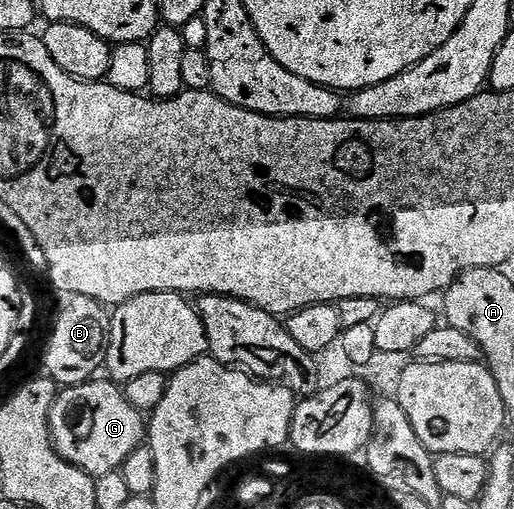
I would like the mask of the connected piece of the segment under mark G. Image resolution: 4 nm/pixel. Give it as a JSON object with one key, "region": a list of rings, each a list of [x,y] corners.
{"region":[[[109,379],[98,380],[63,388],[50,412],[54,449],[92,478],[119,472],[124,459],[128,459],[128,455],[141,447],[148,437],[147,418],[128,403],[125,392]]]}

